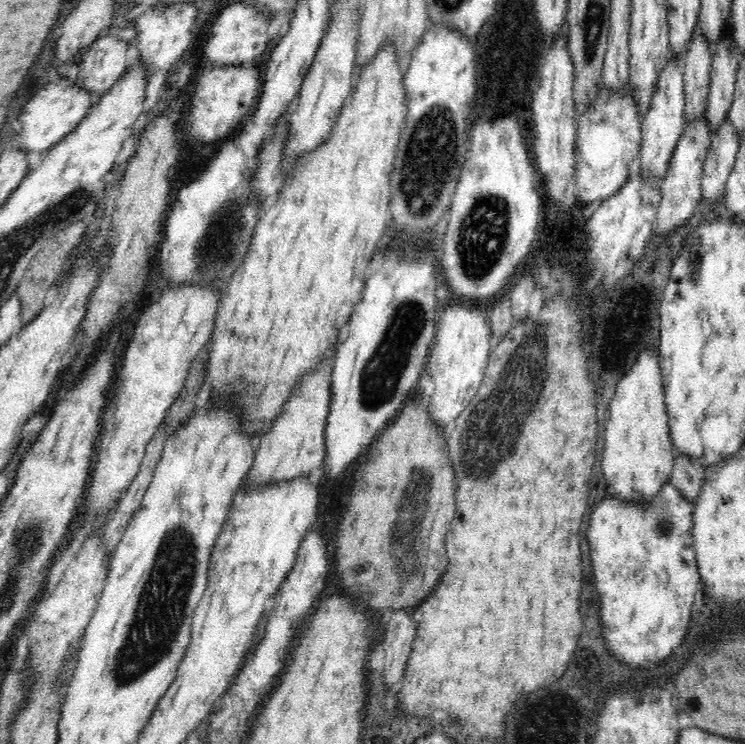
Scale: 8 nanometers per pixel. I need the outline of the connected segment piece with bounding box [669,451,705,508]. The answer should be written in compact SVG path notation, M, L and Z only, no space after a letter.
M675 451L674 455L675 461L669 480L695 508L696 499L699 499L704 482L705 468L682 453Z

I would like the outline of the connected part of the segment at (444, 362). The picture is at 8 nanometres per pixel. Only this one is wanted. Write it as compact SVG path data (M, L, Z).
M450 306L439 310L436 334L426 362L435 383L434 395L428 400L428 412L440 426L448 424L448 431L459 414L474 400L484 378L491 344L489 319L484 310L468 306Z

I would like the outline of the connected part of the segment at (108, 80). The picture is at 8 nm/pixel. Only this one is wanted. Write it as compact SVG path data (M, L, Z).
M113 32L98 36L79 58L76 85L93 97L107 94L127 72L128 41L118 40Z

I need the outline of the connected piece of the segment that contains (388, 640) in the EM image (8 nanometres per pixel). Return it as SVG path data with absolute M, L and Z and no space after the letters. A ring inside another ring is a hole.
M404 609L392 611L386 624L382 648L384 648L384 685L392 689L405 675L408 659L412 652L412 644L416 638L417 623Z

